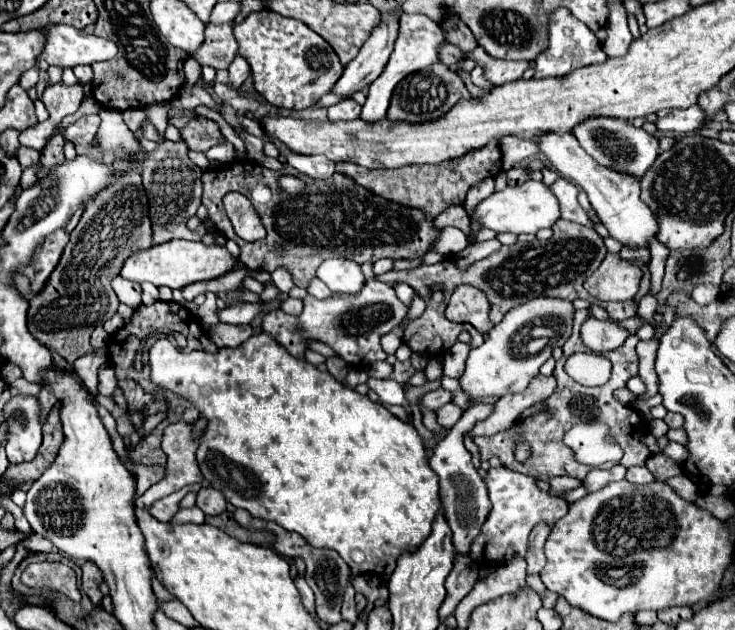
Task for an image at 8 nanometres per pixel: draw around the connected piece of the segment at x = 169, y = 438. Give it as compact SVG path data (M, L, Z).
M170 424L164 430L164 440L162 440L162 450L168 454L168 476L164 480L160 480L158 484L150 486L138 500L136 500L136 508L148 510L152 502L184 488L186 484L194 484L194 482L202 482L202 474L198 470L196 464L196 448L198 448L198 440L194 442L190 438L190 424Z

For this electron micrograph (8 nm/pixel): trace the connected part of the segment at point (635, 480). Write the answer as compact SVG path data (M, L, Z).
M630 466L626 472L626 480L632 484L648 484L654 482L654 476L644 466Z

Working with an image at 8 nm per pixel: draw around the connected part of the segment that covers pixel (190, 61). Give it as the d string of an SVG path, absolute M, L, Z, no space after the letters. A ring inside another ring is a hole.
M187 58L184 62L184 74L186 74L186 80L184 80L184 90L192 90L194 82L200 78L200 64L194 60L194 58Z

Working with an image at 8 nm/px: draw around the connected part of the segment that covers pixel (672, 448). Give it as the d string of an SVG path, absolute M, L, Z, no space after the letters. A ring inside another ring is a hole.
M670 442L670 444L664 448L664 454L670 456L670 458L672 458L676 464L680 464L680 466L684 466L684 462L686 462L688 456L690 456L688 448L682 446L682 444L676 444L676 442Z

